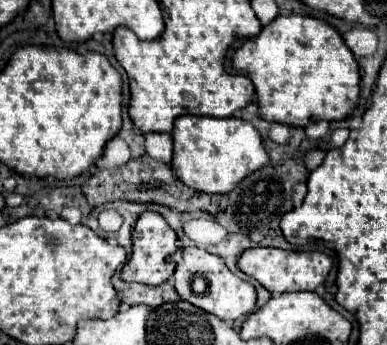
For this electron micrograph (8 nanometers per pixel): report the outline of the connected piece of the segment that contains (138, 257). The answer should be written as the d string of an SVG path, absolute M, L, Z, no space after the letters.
M144 212L140 214L134 230L132 230L132 258L128 264L122 268L122 280L126 282L140 282L148 286L158 286L166 282L174 274L174 264L166 262L166 256L172 256L178 246L176 246L176 232L166 224L164 218L156 212Z

